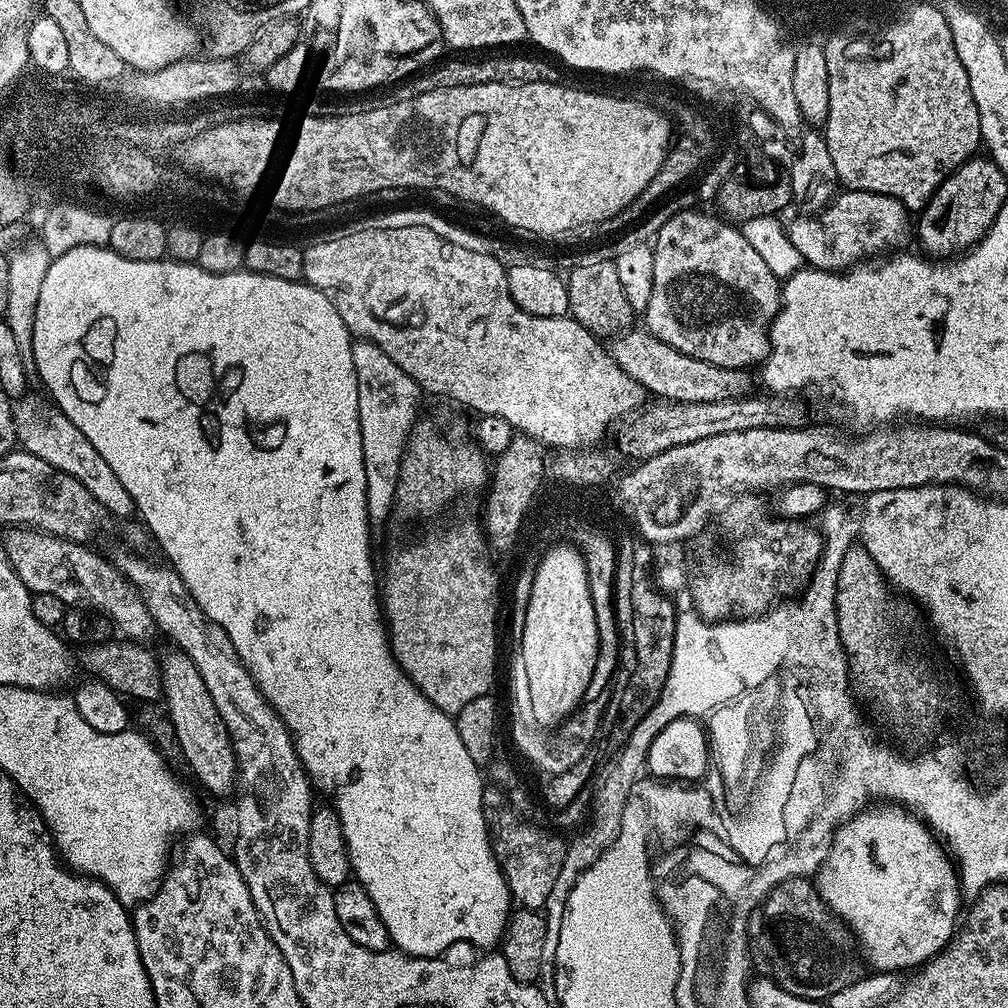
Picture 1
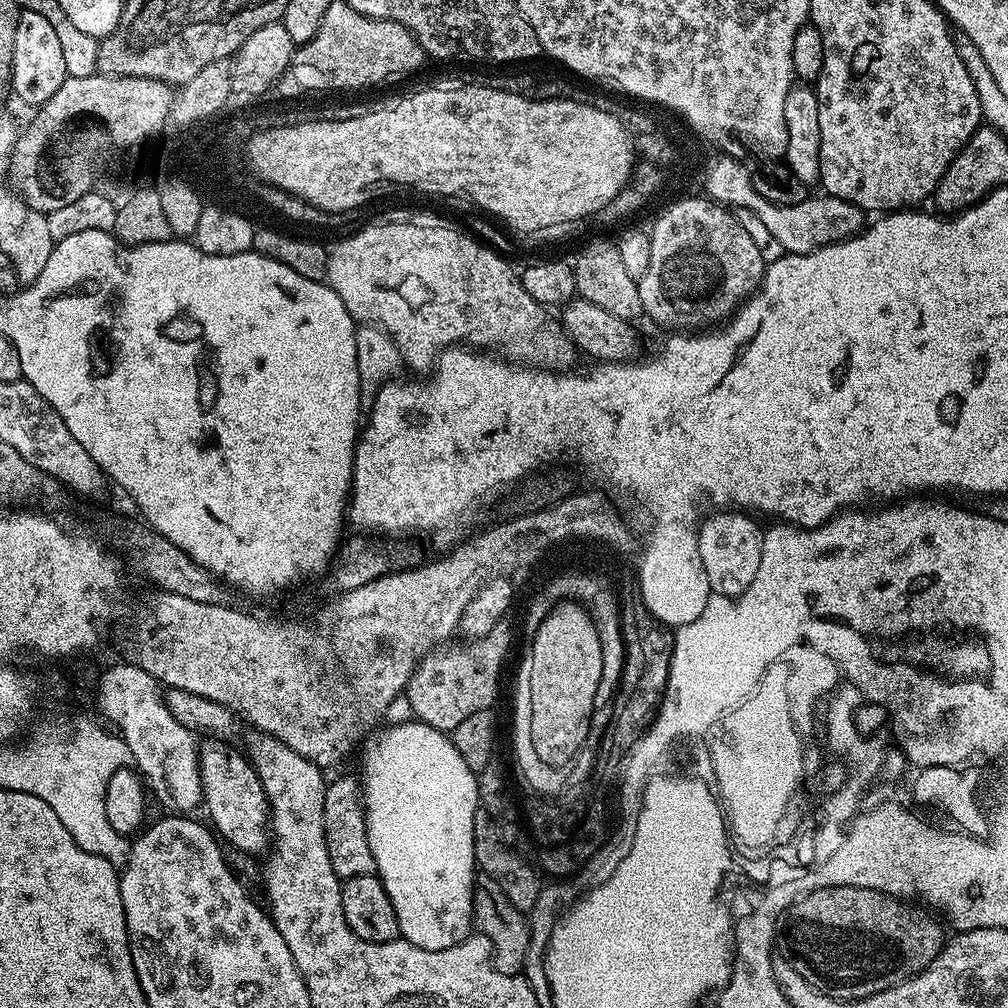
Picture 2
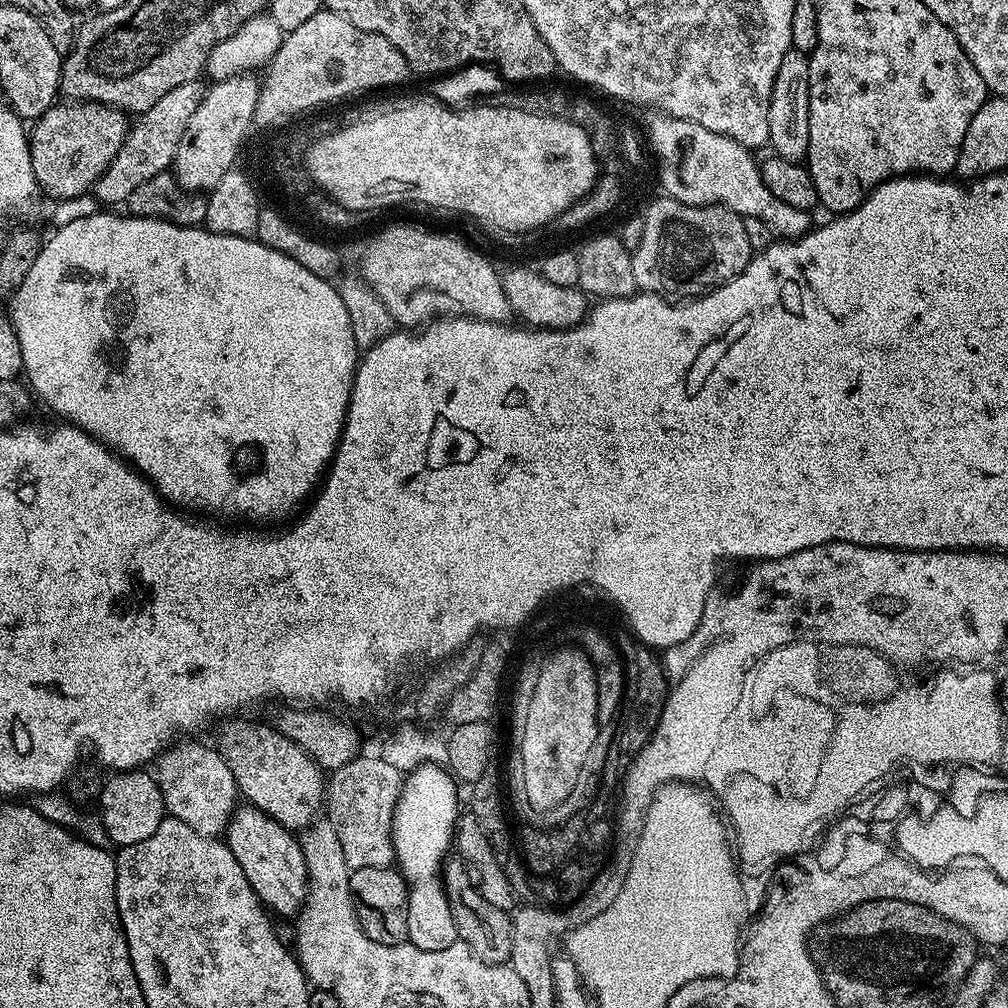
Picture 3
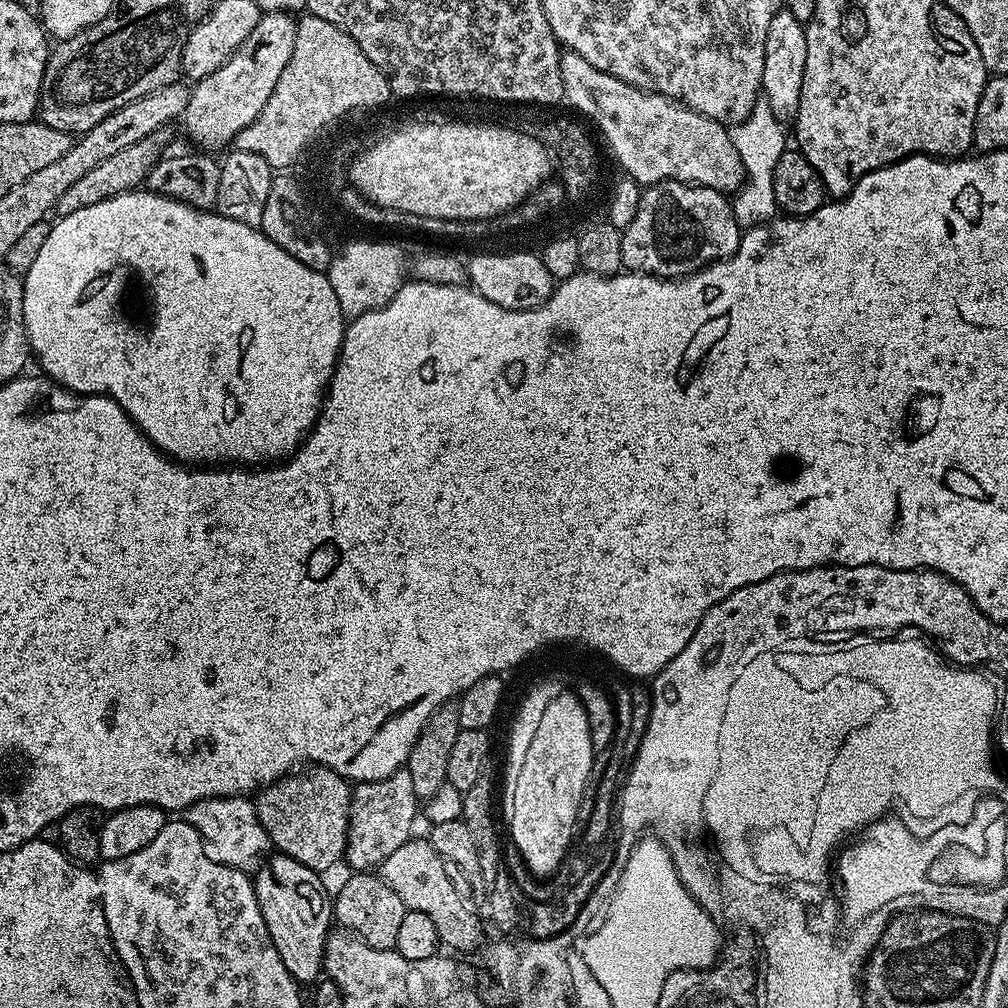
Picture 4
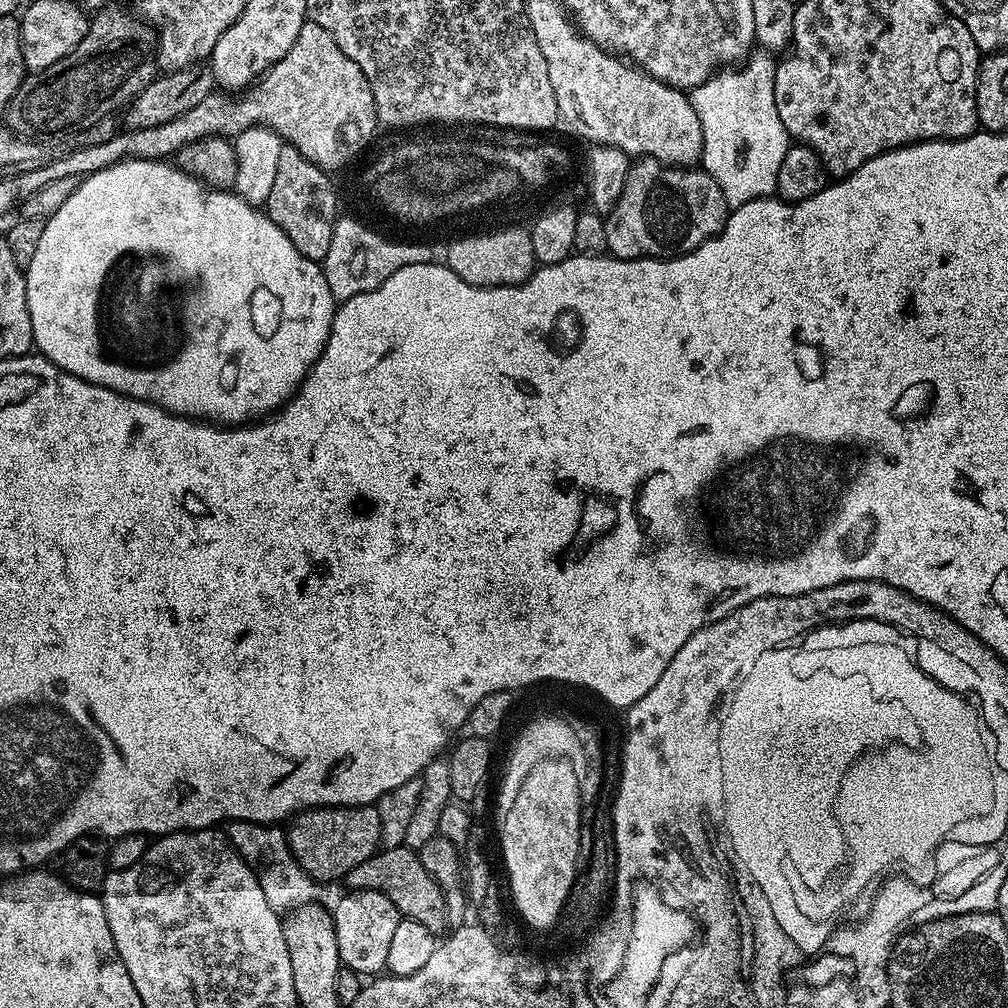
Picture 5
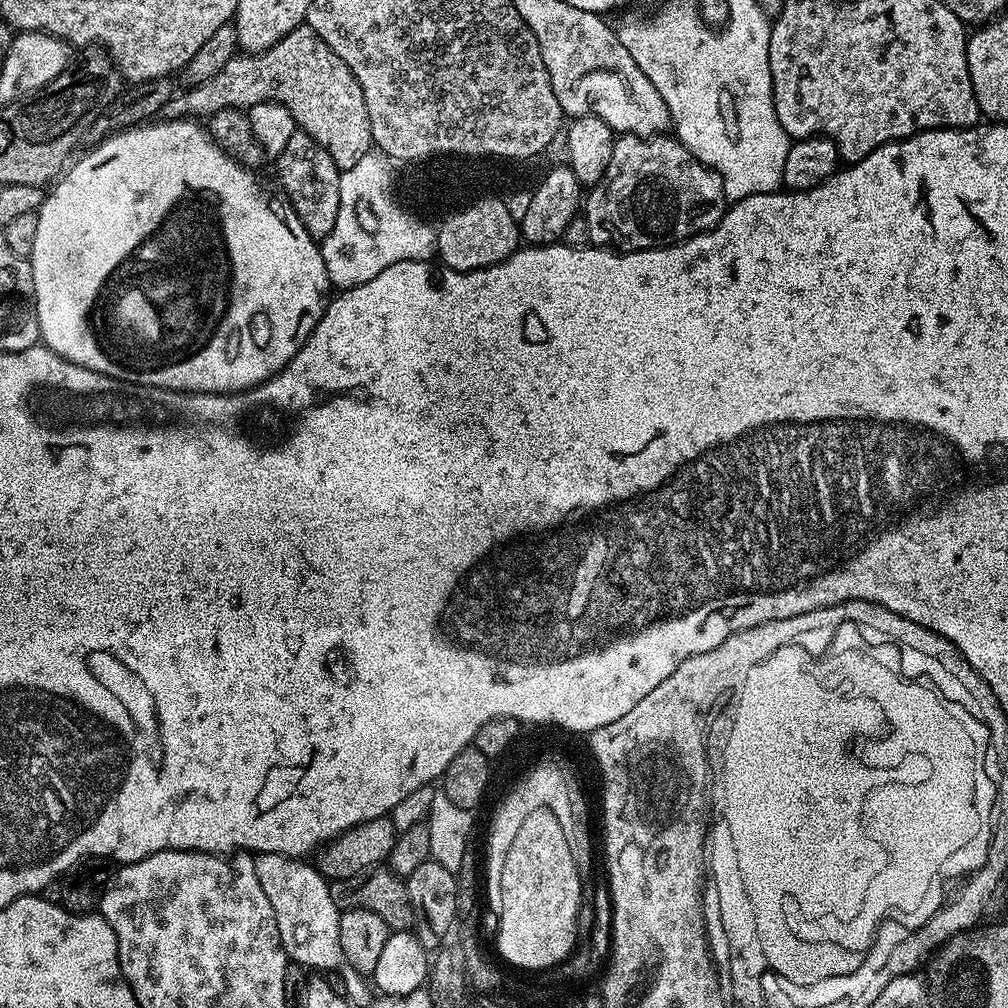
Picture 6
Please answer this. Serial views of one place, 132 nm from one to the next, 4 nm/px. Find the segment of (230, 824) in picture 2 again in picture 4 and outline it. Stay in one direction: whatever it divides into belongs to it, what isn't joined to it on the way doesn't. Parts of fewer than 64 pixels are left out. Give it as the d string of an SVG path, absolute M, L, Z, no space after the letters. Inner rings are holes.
M283 854L269 855L254 873L258 910L262 910L262 918L270 930L274 950L278 950L282 966L290 970L292 977L301 986L315 985L321 979L326 942L334 928L334 900L330 892L328 896L328 888L320 880L323 880L321 873L310 870L310 866L302 866L302 862L294 862L294 858Z

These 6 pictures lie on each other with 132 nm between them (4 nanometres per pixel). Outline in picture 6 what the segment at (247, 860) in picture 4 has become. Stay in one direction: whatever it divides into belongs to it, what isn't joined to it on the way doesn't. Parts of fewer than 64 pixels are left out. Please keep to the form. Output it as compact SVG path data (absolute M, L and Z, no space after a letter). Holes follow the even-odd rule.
M261 852L254 859L254 870L258 874L258 882L262 882L266 898L270 898L270 906L274 906L278 934L289 961L320 974L337 972L344 983L343 995L353 1005L367 1005L370 1000L369 981L358 970L354 970L350 962L346 962L346 954L342 954L342 942L338 934L341 909L337 908L334 898L330 898L329 881L320 873L319 867L312 865L311 868L303 859L277 852Z

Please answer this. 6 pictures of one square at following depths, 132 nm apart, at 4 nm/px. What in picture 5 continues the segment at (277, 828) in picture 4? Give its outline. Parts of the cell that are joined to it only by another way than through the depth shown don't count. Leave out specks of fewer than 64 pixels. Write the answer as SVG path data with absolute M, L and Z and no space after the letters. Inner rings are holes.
M363 804L360 808L309 808L299 813L287 825L286 831L294 858L316 882L343 881L354 866L375 856L382 844L380 810L371 804Z

